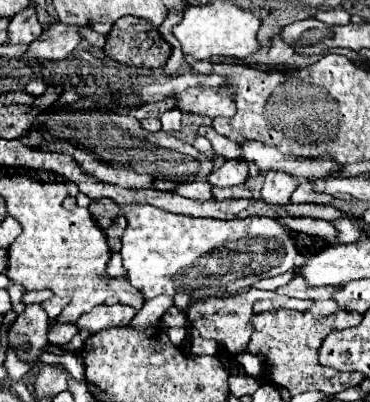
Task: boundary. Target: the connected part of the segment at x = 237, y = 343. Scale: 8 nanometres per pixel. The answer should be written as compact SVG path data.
M249 288L247 292L241 292L241 294L235 294L235 296L227 296L227 298L215 298L215 296L211 296L211 298L203 298L203 300L193 302L189 306L189 310L187 310L187 320L199 330L199 334L203 338L213 338L227 352L241 354L241 352L247 352L247 344L249 344L251 332L253 332L251 318L255 314L265 312L265 310L275 310L275 308L291 308L291 310L307 312L311 306L313 306L313 300L299 300L299 298L281 296L275 290Z

